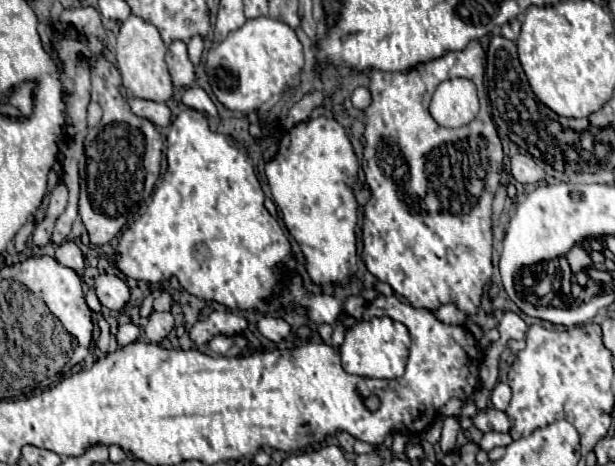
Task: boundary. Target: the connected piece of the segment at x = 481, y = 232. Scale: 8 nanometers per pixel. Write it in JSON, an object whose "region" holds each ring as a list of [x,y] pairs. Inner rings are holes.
{"region":[[[477,40],[469,42],[469,46],[463,52],[449,52],[449,54],[445,54],[441,58],[425,62],[423,66],[415,66],[407,74],[403,74],[403,72],[381,72],[381,70],[371,72],[369,90],[371,90],[373,102],[363,112],[365,140],[367,140],[365,142],[365,154],[363,154],[363,158],[365,158],[363,172],[365,172],[367,184],[371,188],[371,200],[367,202],[365,212],[363,212],[363,262],[365,262],[367,270],[379,282],[387,282],[397,294],[405,296],[411,302],[413,308],[437,310],[443,304],[455,304],[461,312],[465,312],[467,316],[473,316],[473,314],[479,312],[485,286],[489,286],[489,282],[491,282],[491,274],[493,274],[493,264],[491,264],[491,202],[493,202],[495,190],[499,188],[499,176],[501,176],[501,170],[503,170],[503,146],[501,146],[501,140],[497,136],[495,124],[493,124],[491,114],[489,114],[489,106],[487,106],[489,98],[487,98],[487,90],[483,86],[483,76],[485,76],[485,52],[483,52],[483,48],[481,48],[481,44]],[[447,78],[467,78],[477,86],[481,110],[479,110],[477,118],[467,126],[443,128],[443,126],[435,124],[435,120],[431,120],[431,114],[429,114],[431,92],[435,92],[439,82],[443,82]]]}

